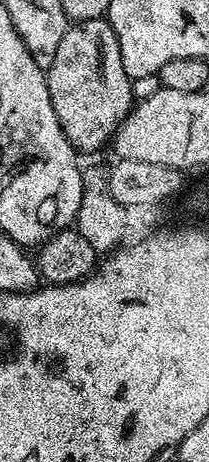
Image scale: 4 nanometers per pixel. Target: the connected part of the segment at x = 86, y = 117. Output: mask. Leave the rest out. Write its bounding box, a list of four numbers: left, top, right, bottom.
[45,17,135,153]

